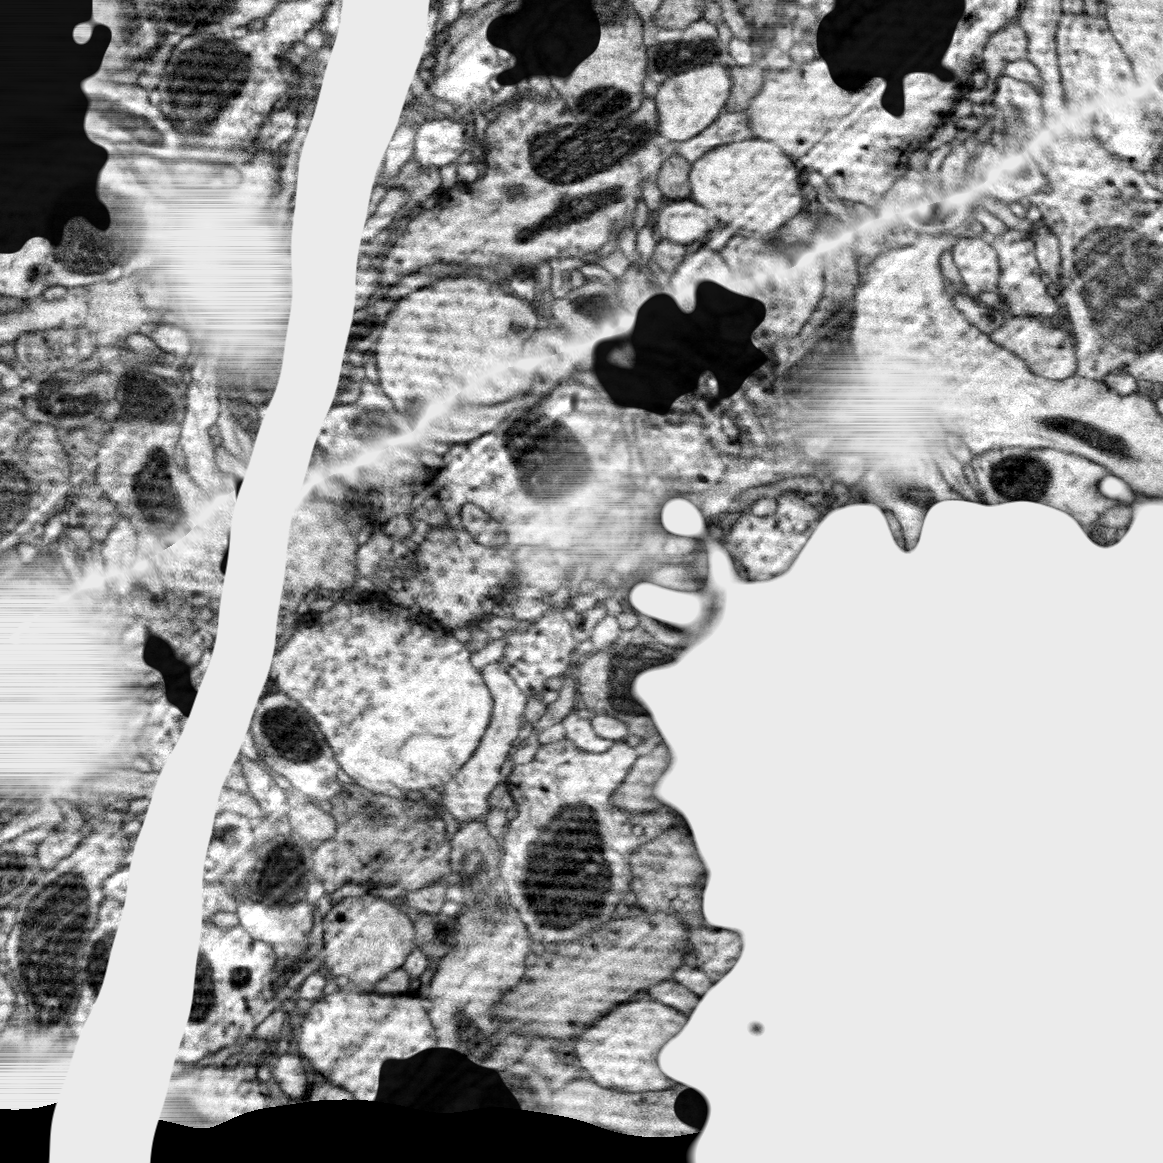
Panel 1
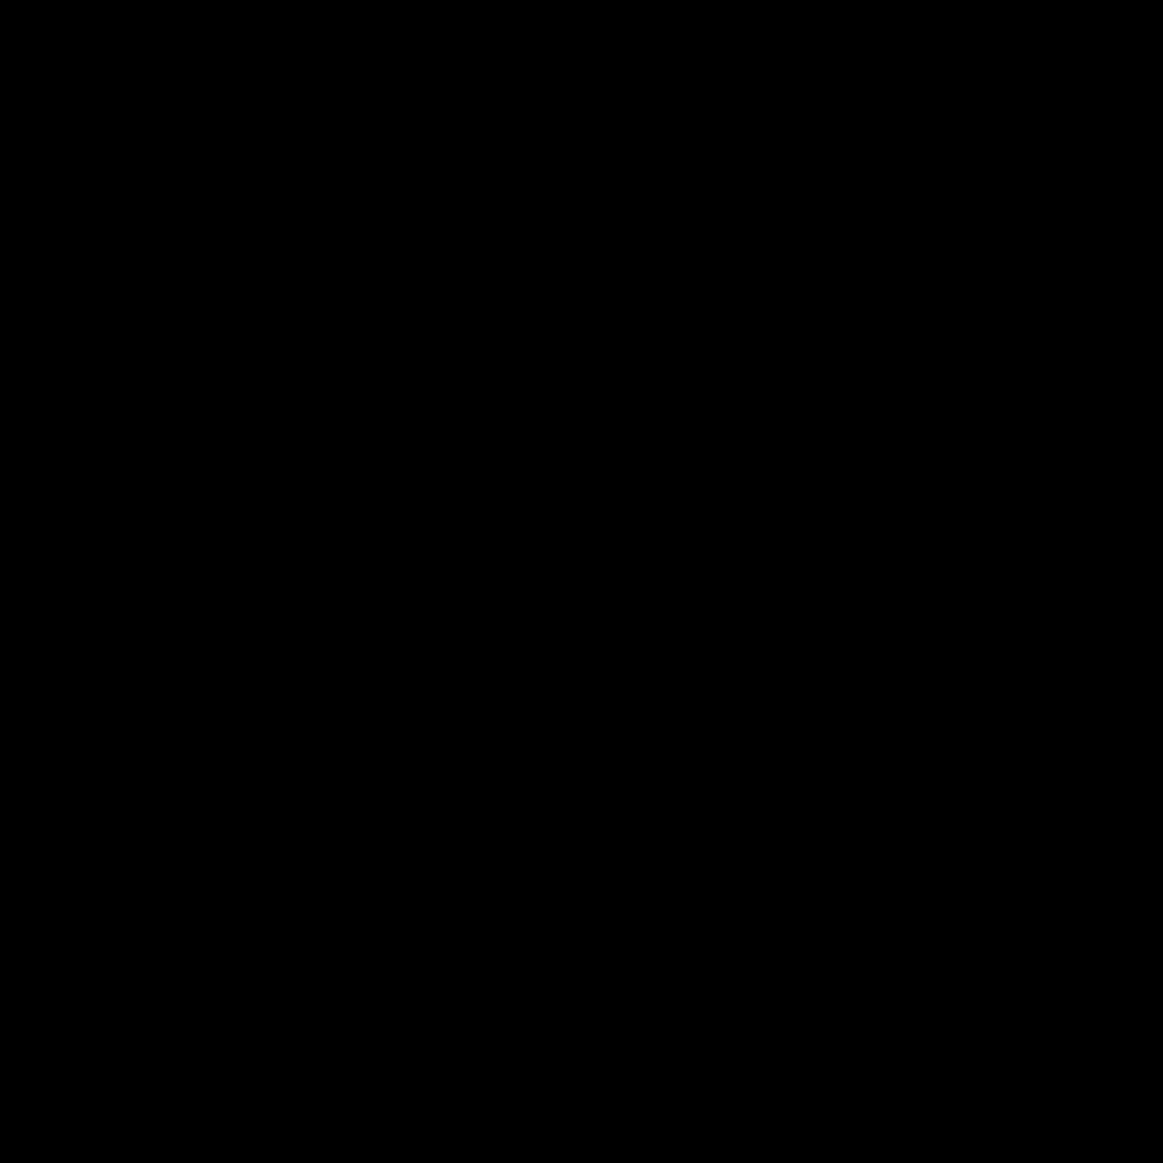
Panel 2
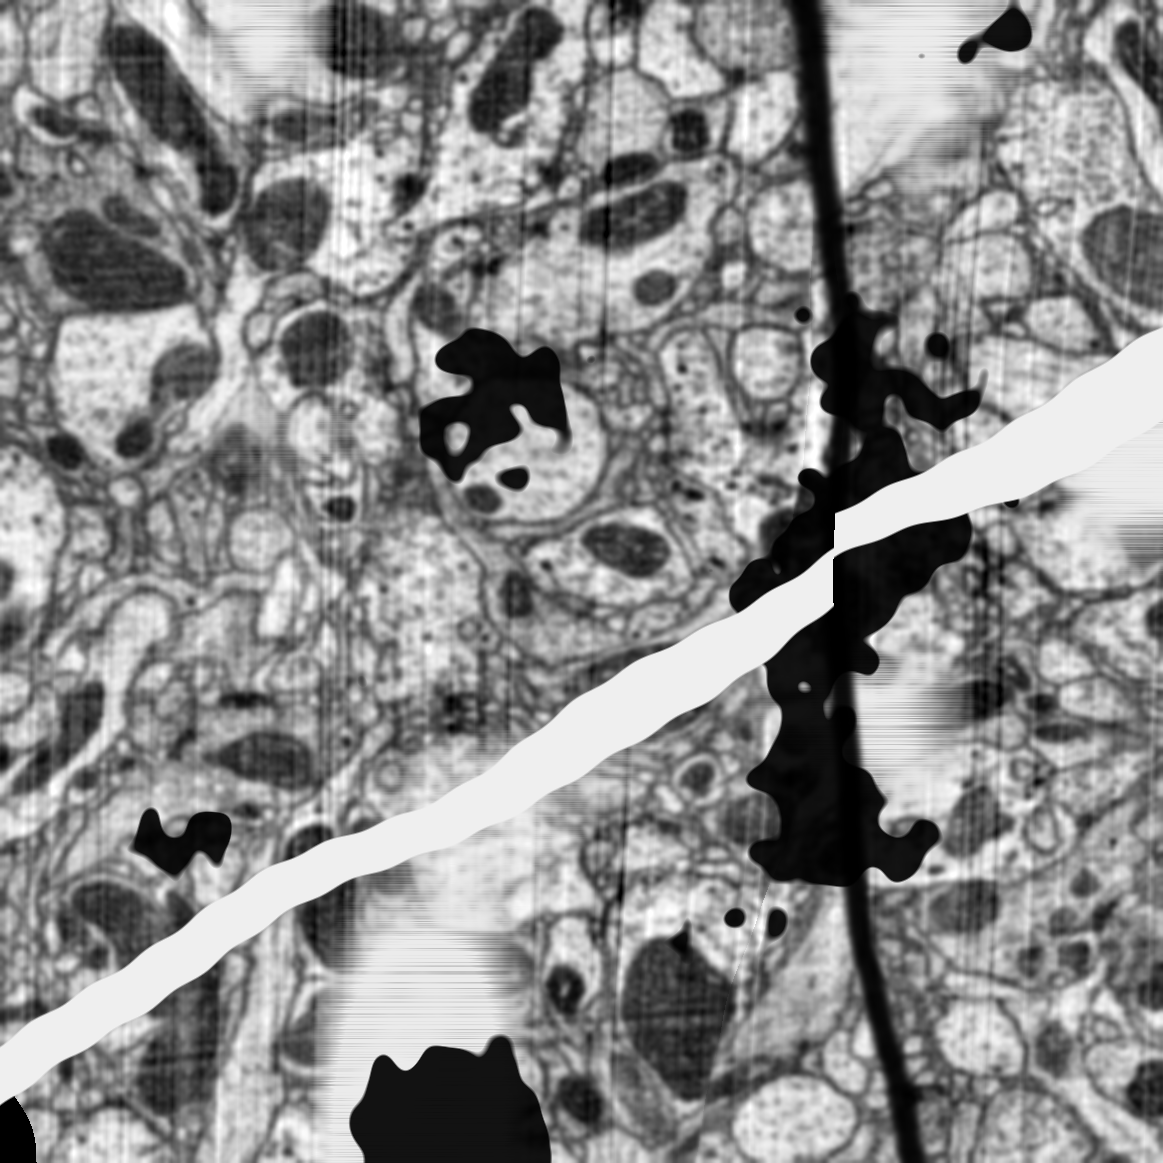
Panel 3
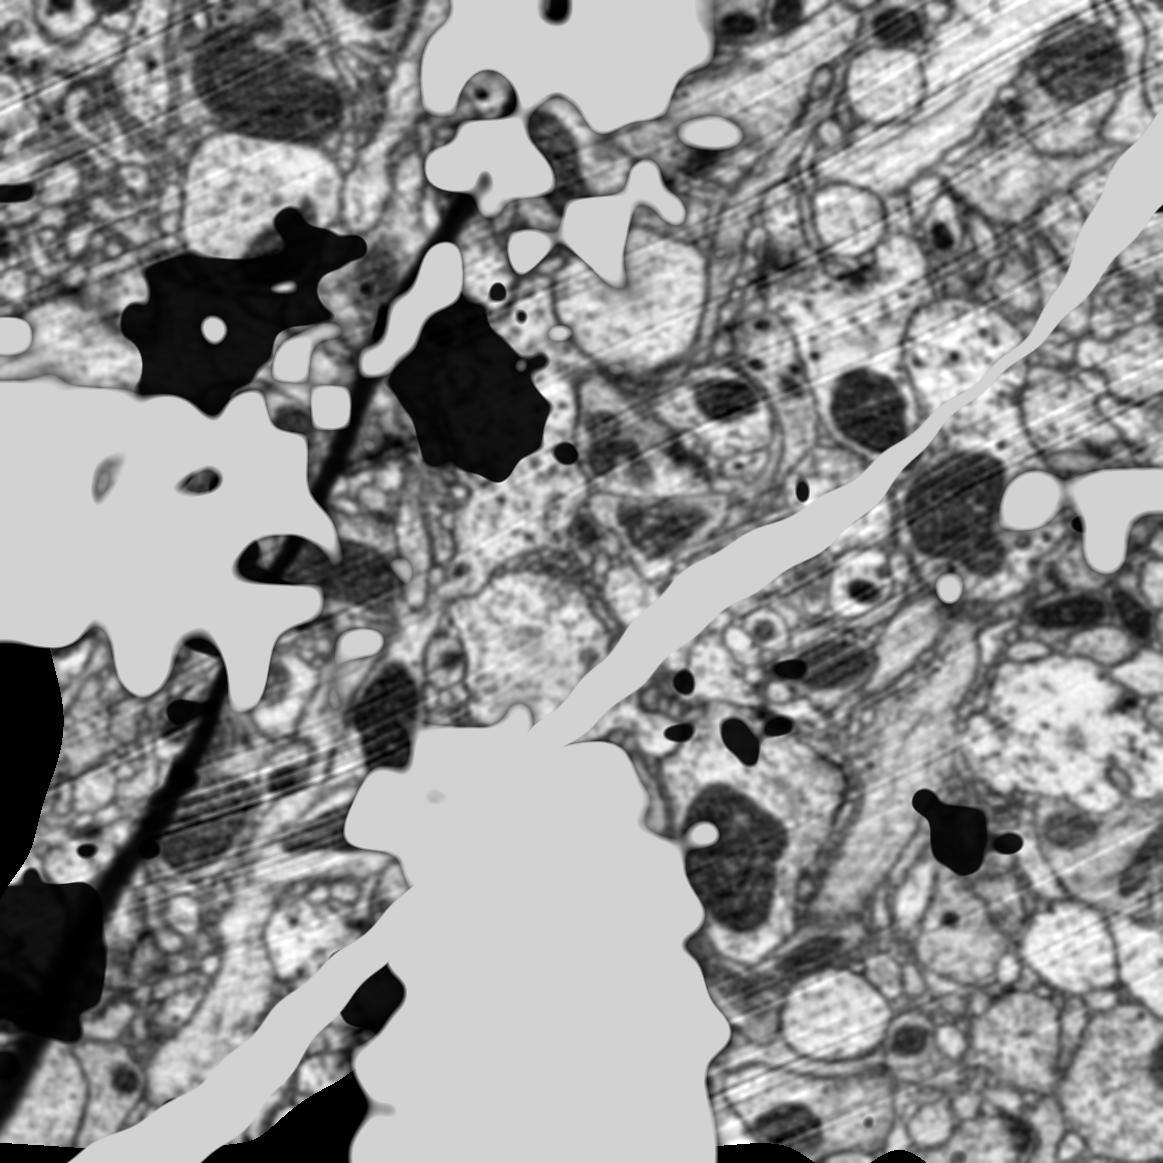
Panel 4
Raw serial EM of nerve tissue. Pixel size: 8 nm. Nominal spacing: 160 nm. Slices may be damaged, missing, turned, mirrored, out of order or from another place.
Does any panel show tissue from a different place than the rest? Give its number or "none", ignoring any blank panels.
none

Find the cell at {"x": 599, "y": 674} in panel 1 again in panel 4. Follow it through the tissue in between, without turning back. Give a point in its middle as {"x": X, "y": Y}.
{"x": 825, "y": 666}

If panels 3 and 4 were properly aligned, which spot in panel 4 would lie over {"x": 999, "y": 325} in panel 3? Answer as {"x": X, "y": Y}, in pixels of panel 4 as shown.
{"x": 1162, "y": 287}

